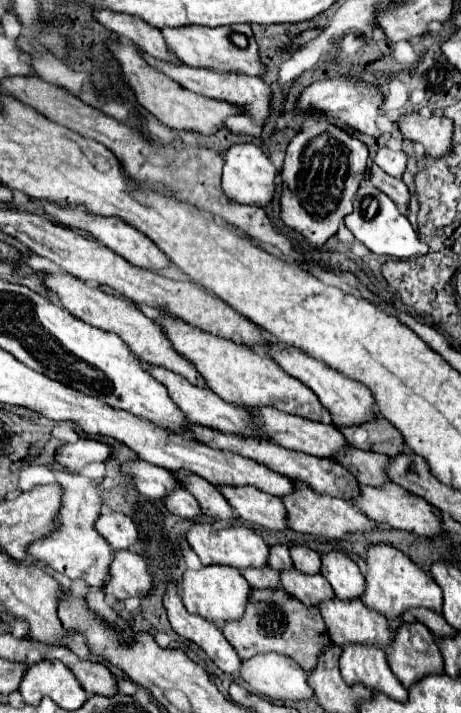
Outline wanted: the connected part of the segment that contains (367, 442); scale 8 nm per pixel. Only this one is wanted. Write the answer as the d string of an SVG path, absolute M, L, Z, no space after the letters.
M383 416L373 422L365 422L361 426L341 428L341 432L347 438L347 442L359 450L371 450L371 452L395 456L405 448L403 436L399 436L397 440L397 428L391 426Z

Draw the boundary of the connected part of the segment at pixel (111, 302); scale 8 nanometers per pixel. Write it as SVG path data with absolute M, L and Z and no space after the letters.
M53 272L53 274L47 274L45 276L45 286L49 290L53 290L63 308L67 308L73 316L77 316L79 320L99 328L99 330L105 330L105 332L113 332L117 334L129 348L131 352L145 364L149 366L163 366L163 368L169 368L171 372L183 376L185 380L189 380L191 384L199 386L199 388L207 388L207 384L203 382L203 376L199 376L197 368L187 360L183 358L175 348L173 344L169 342L169 338L165 336L163 328L157 326L157 322L153 322L151 318L143 316L135 304L127 302L125 298L115 298L115 296L109 296L105 292L101 292L99 288L89 288L85 282L81 282L79 278L67 274L67 272Z

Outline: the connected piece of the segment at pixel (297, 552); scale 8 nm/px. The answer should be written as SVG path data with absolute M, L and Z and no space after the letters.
M291 546L293 566L303 574L319 574L321 572L321 556L307 546Z

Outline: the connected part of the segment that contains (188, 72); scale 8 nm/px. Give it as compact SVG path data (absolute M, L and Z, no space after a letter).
M139 48L139 54L143 58L147 58L147 64L151 64L153 68L159 68L165 76L171 76L175 82L183 84L185 88L189 88L197 94L217 98L217 100L227 100L227 102L237 104L237 106L245 106L247 108L245 112L257 116L259 122L265 122L265 118L269 116L271 90L257 76L243 76L243 74L237 74L237 72L215 72L215 70L209 70L209 68L191 68L187 64L173 64L173 62L167 62L167 60L161 62L161 60L155 60L155 56L147 56L145 52L141 52L141 48Z

